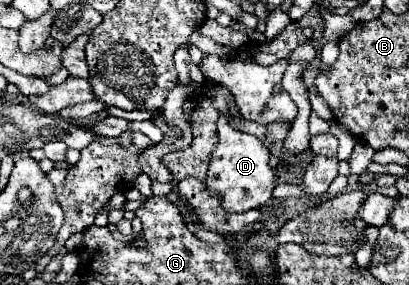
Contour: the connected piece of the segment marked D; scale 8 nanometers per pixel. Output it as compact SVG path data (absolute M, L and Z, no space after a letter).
M228 117L218 119L218 145L210 155L206 189L216 195L228 213L244 213L262 207L274 189L274 169L270 165L270 151L254 135L230 127Z

